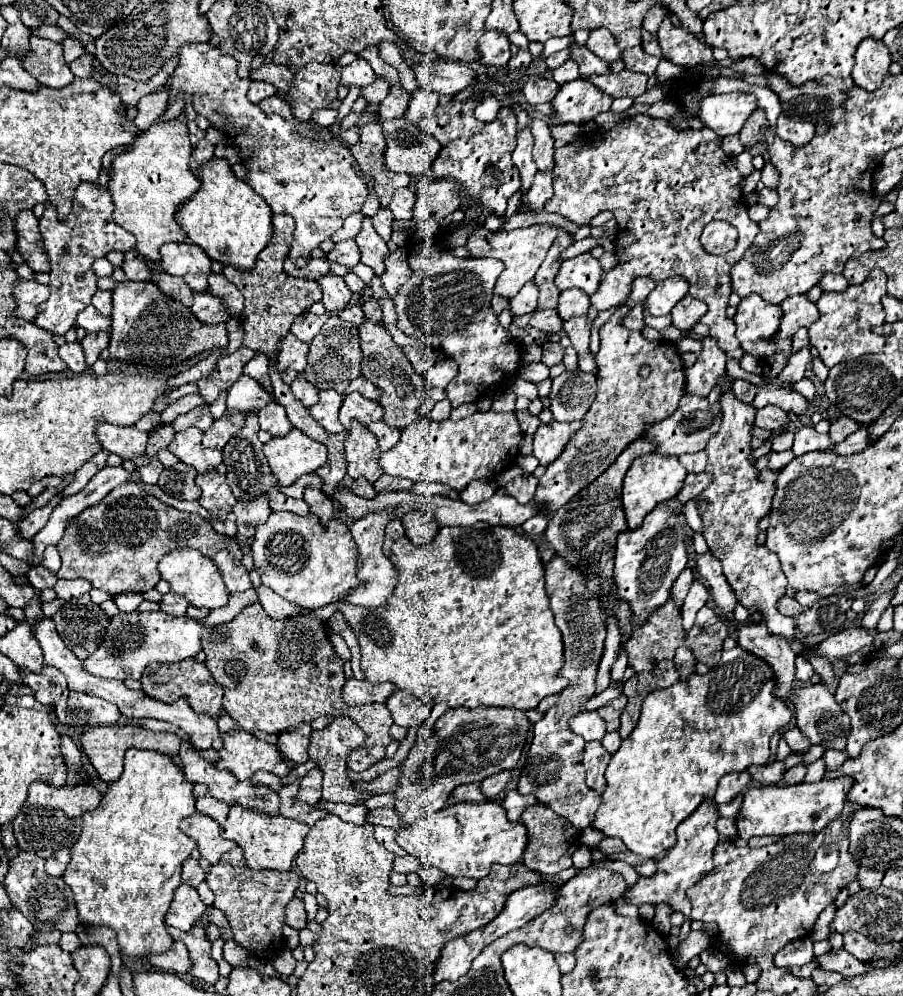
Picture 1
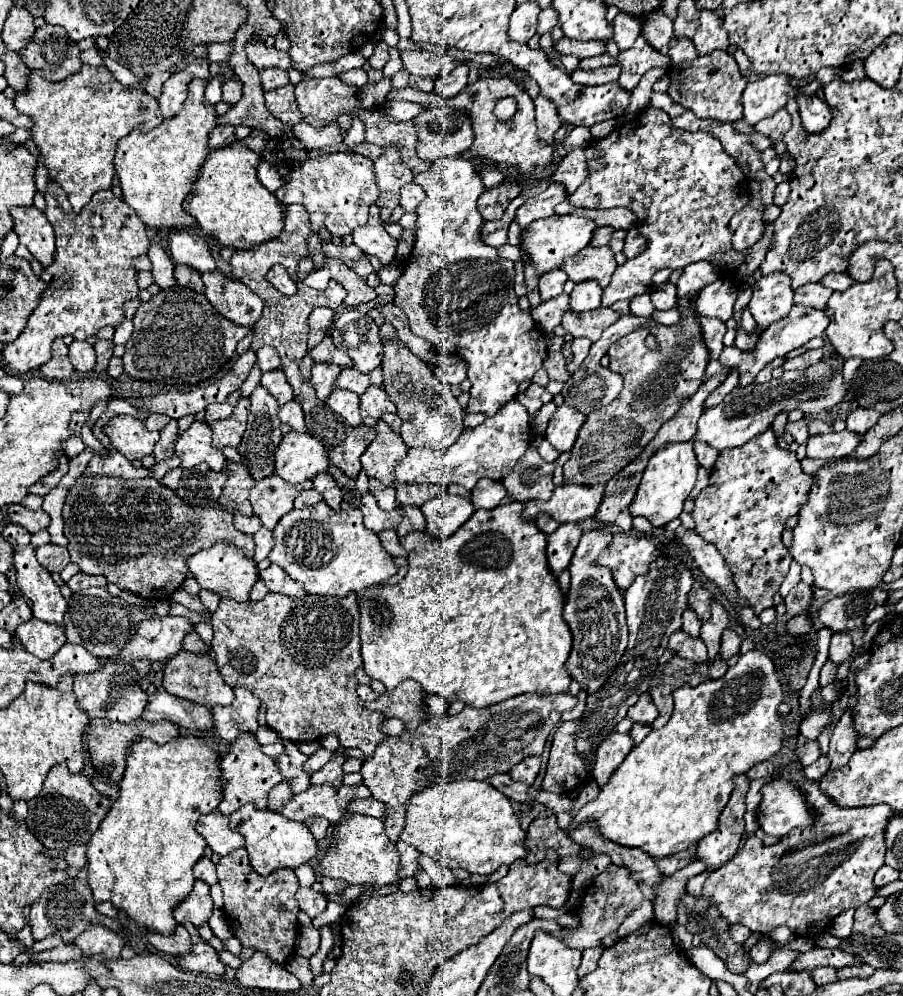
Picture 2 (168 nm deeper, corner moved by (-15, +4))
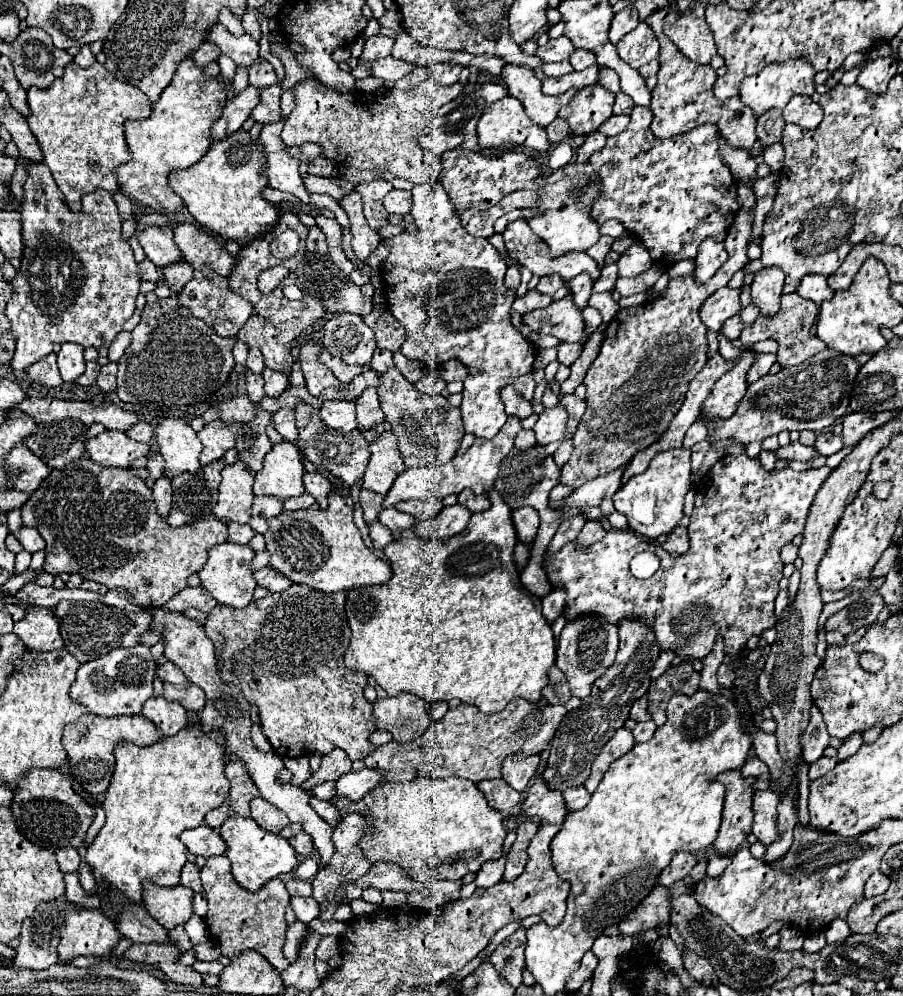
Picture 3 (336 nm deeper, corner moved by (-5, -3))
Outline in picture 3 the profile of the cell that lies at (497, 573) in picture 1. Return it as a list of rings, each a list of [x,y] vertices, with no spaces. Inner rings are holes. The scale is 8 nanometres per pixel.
[[[488,488],[484,492],[490,500],[490,508],[484,512],[476,512],[470,518],[468,528],[458,534],[452,536],[448,540],[422,540],[416,536],[416,532],[412,528],[404,530],[400,534],[398,540],[392,540],[386,548],[384,554],[394,570],[392,578],[386,584],[378,584],[378,586],[360,586],[360,588],[352,588],[348,590],[348,598],[346,598],[346,616],[348,616],[348,624],[352,630],[350,636],[350,646],[344,652],[344,662],[350,670],[362,670],[368,676],[374,676],[376,682],[388,692],[388,696],[396,696],[400,692],[410,692],[414,696],[424,698],[428,704],[434,702],[448,702],[452,698],[458,698],[466,704],[474,704],[480,708],[480,712],[484,714],[494,714],[506,708],[506,704],[514,698],[524,698],[530,704],[538,702],[542,698],[540,690],[542,686],[548,682],[548,668],[554,664],[554,656],[556,656],[556,640],[554,634],[550,630],[550,624],[546,624],[546,618],[542,616],[542,604],[536,596],[532,596],[522,584],[520,584],[520,576],[516,570],[516,564],[512,560],[512,552],[514,552],[514,544],[516,544],[516,530],[512,524],[512,510],[504,504],[504,500],[500,498],[496,488]]]

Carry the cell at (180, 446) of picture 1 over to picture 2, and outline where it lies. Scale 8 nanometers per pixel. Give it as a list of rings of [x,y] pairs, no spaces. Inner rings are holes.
[[[194,421],[176,441],[176,453],[182,459],[180,467],[196,467],[208,463],[214,471],[222,471],[226,457],[212,445],[212,429],[204,421]]]

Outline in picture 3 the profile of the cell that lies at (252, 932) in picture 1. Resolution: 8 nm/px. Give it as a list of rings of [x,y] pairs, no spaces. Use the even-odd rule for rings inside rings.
[[[226,856],[208,858],[202,868],[202,886],[208,900],[208,914],[204,918],[208,932],[222,956],[236,958],[244,950],[260,952],[278,972],[286,970],[290,962],[284,958],[282,948],[286,942],[286,918],[284,910],[288,906],[290,894],[282,880],[274,878],[264,884],[258,892],[246,892],[230,874],[230,860]]]

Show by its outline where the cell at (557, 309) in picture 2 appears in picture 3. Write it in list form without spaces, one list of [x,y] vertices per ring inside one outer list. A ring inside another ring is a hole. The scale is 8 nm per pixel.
[[[528,290],[522,298],[516,298],[514,310],[518,310],[520,314],[526,314],[526,312],[532,312],[536,308],[546,308],[550,302],[552,302],[550,296],[544,296],[538,290]]]

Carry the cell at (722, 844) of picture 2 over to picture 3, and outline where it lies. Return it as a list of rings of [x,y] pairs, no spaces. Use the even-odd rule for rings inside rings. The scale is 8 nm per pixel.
[[[732,770],[716,776],[716,780],[724,784],[726,796],[724,796],[722,826],[714,842],[714,850],[732,856],[746,842],[746,836],[752,832],[754,778],[744,778],[740,770]]]

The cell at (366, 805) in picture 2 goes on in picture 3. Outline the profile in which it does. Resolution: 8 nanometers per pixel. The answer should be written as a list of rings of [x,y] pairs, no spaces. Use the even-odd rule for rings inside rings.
[[[310,796],[310,806],[316,810],[316,814],[320,818],[324,818],[330,826],[336,826],[340,822],[340,812],[332,806],[332,802],[328,800],[320,800],[316,796]]]

